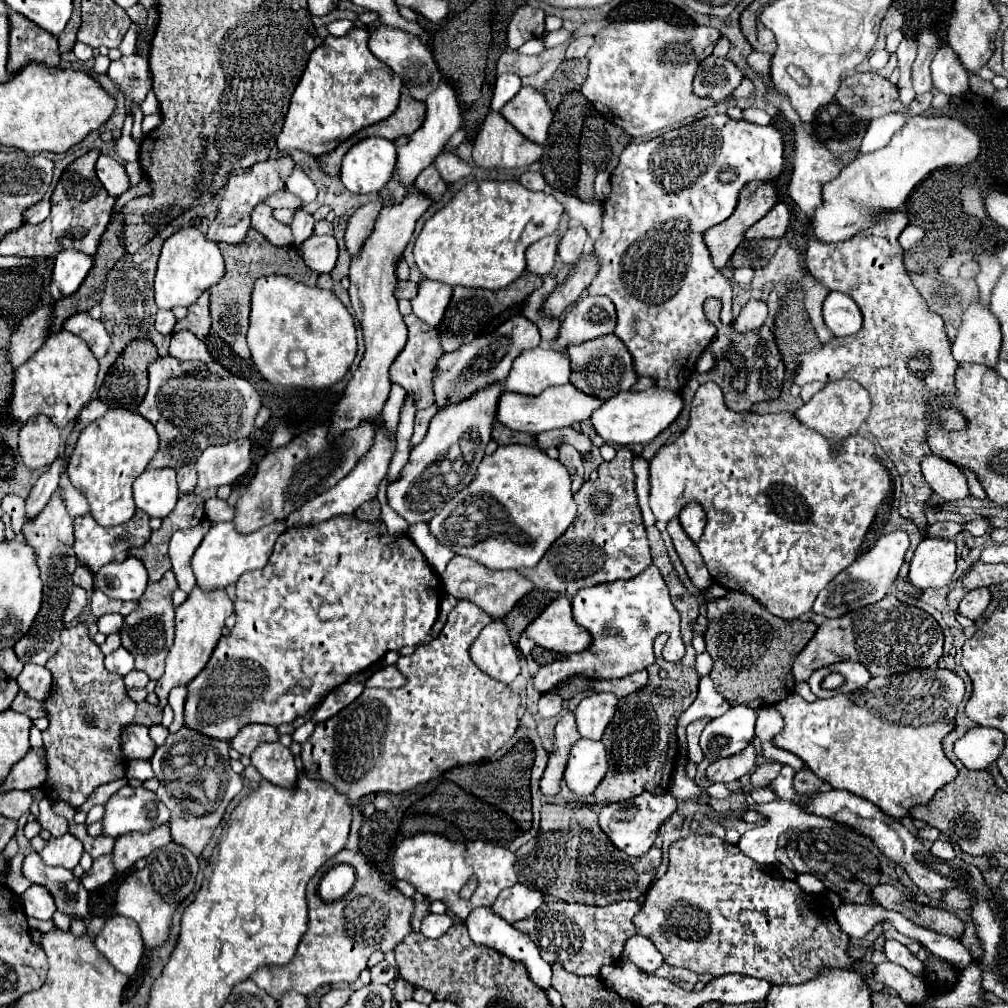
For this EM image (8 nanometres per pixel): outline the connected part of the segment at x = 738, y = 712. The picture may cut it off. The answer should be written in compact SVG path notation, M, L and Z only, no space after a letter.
M731 706L723 716L711 720L701 734L705 758L719 760L743 752L755 736L757 712L749 706Z

